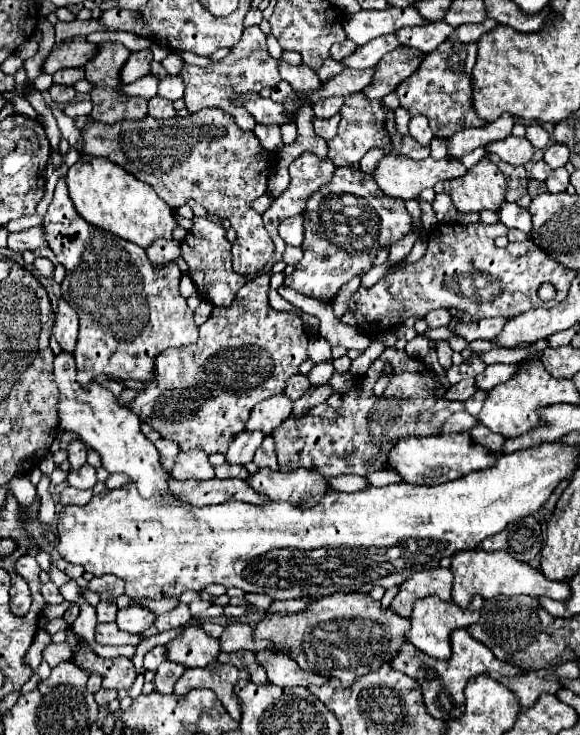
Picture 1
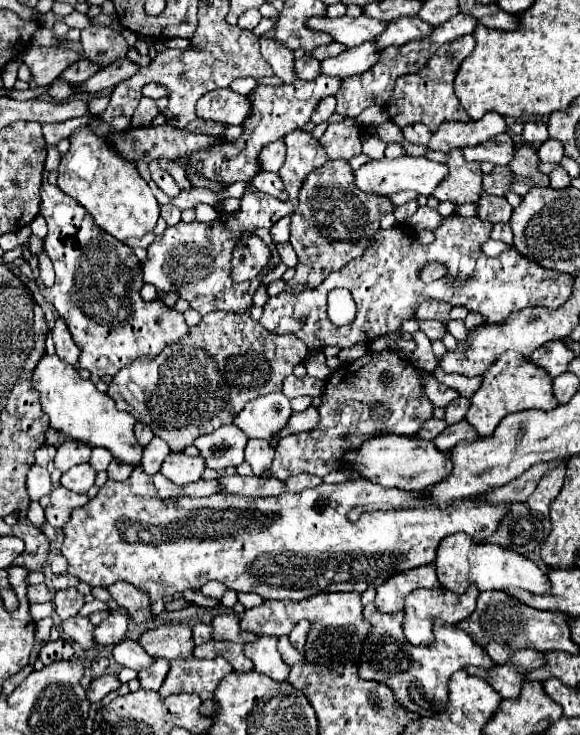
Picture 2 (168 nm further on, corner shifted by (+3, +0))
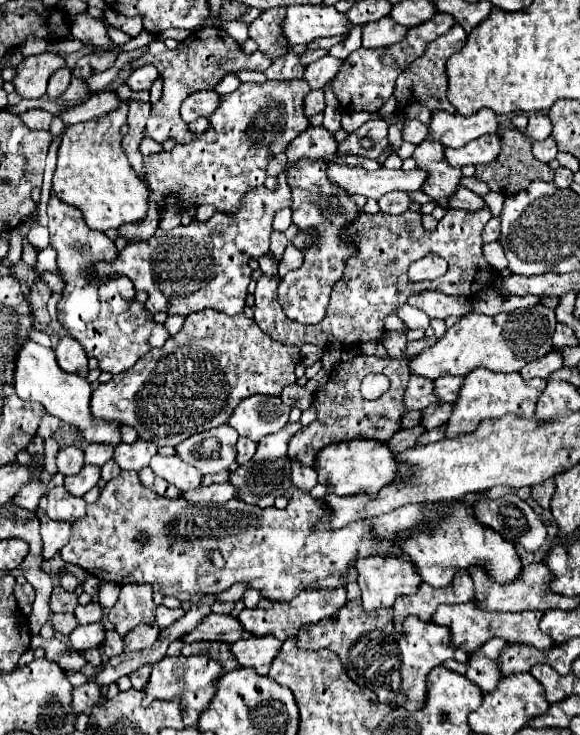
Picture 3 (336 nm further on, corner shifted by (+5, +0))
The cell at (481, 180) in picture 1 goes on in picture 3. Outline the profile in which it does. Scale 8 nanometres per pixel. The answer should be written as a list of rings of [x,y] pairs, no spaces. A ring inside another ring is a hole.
[[[422,141],[412,157],[416,159],[418,169],[428,173],[422,185],[426,195],[430,195],[432,199],[446,199],[456,191],[462,179],[462,171],[460,167],[446,165],[444,145],[440,145],[438,141]]]

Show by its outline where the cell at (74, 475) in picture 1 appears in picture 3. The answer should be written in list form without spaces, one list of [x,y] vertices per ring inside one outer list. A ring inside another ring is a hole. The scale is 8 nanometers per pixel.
[[[84,465],[82,471],[78,475],[72,475],[72,477],[66,477],[66,491],[70,495],[76,495],[76,497],[82,497],[86,495],[92,487],[96,487],[100,479],[100,467],[94,467],[94,465]]]

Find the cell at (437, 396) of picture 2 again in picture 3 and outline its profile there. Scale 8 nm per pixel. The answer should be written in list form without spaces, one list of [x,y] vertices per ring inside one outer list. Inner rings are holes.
[[[410,377],[408,387],[404,391],[404,407],[408,411],[422,411],[428,405],[436,403],[438,399],[434,397],[434,383],[424,381],[424,377]]]

